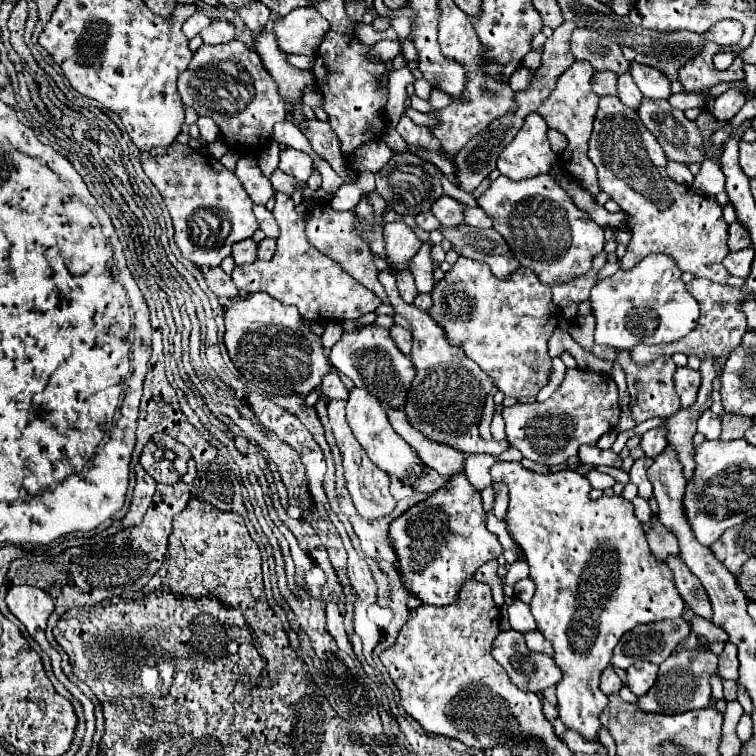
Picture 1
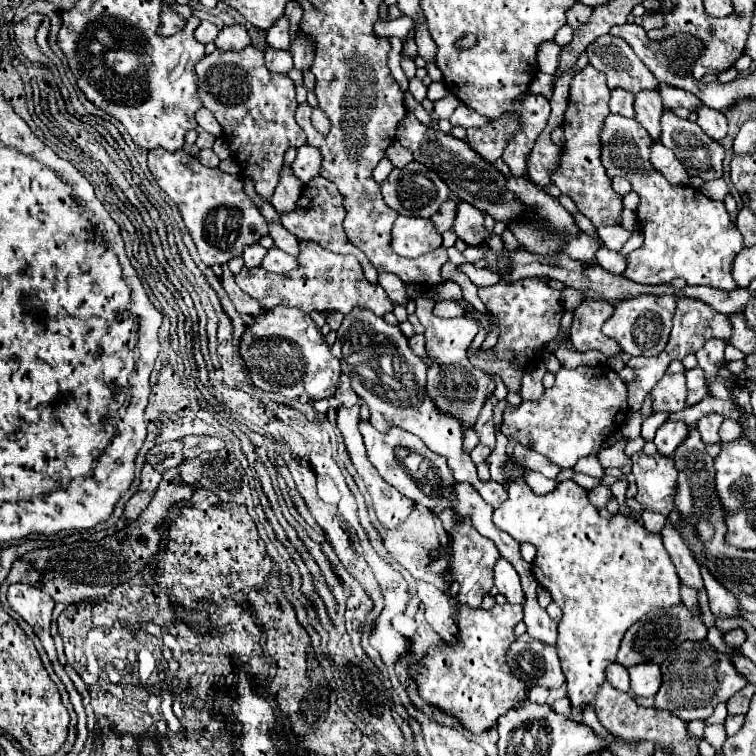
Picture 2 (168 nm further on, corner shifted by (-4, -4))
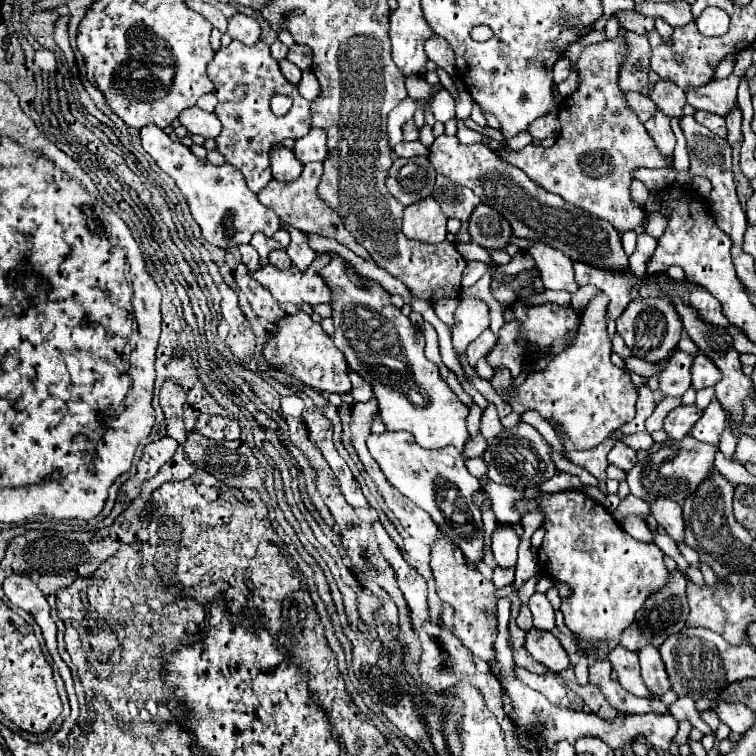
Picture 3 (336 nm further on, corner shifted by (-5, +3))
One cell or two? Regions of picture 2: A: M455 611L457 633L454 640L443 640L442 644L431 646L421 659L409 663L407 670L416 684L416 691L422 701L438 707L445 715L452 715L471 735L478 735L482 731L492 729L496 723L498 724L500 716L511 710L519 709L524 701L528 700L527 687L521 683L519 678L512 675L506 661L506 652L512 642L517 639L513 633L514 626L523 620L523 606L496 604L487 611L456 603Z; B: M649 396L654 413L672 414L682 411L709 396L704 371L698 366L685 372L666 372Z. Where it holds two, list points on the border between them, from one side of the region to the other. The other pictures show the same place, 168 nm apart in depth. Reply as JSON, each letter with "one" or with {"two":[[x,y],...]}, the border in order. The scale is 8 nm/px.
{"A":"one","B":{"two":[[685,372],[685,403],[687,405]]}}

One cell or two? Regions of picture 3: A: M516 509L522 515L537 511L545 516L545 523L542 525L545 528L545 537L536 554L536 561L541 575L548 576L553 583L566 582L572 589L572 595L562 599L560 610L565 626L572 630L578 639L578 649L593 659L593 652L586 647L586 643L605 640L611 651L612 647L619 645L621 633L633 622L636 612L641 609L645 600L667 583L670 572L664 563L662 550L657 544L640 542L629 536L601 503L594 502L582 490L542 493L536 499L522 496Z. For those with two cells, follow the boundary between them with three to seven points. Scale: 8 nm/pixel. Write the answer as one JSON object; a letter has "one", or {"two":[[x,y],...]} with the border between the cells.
{"A":"one"}

